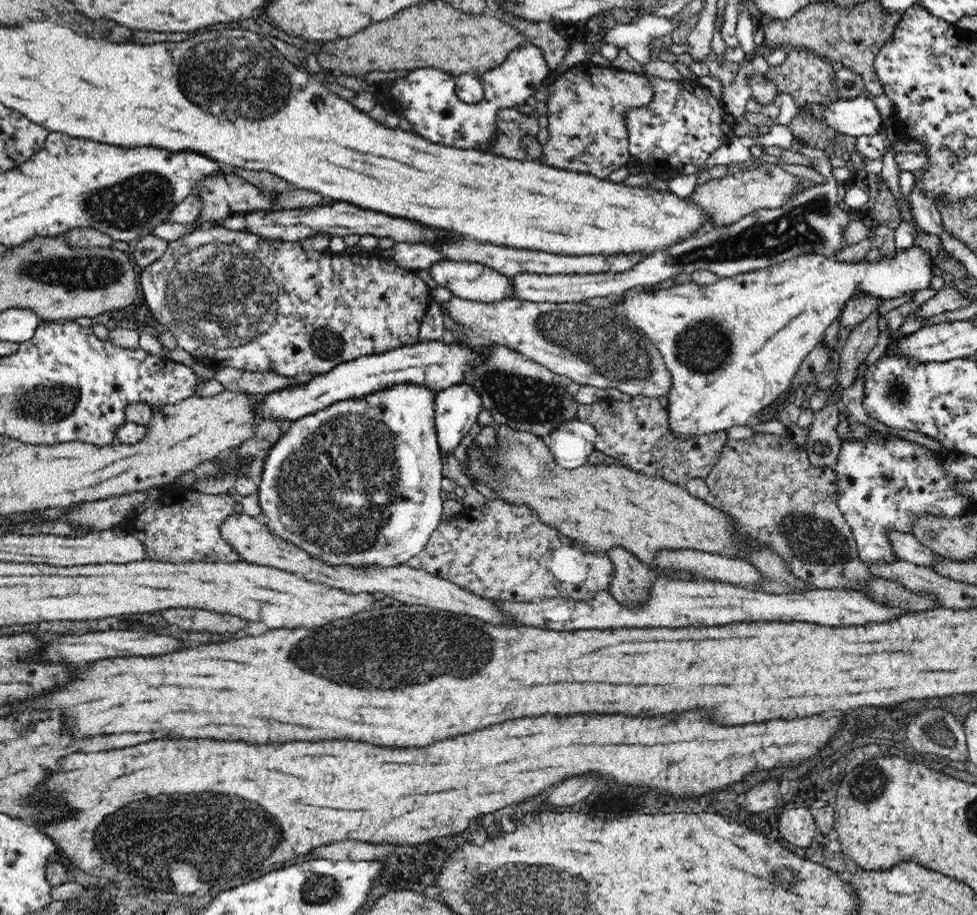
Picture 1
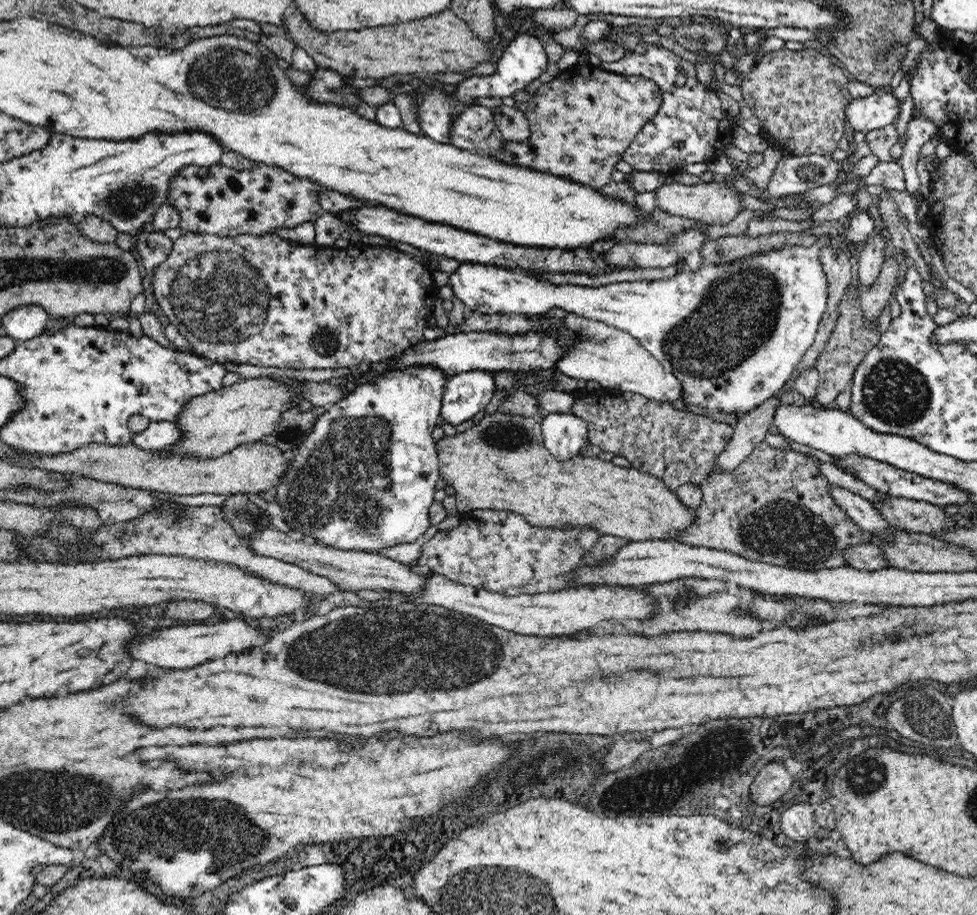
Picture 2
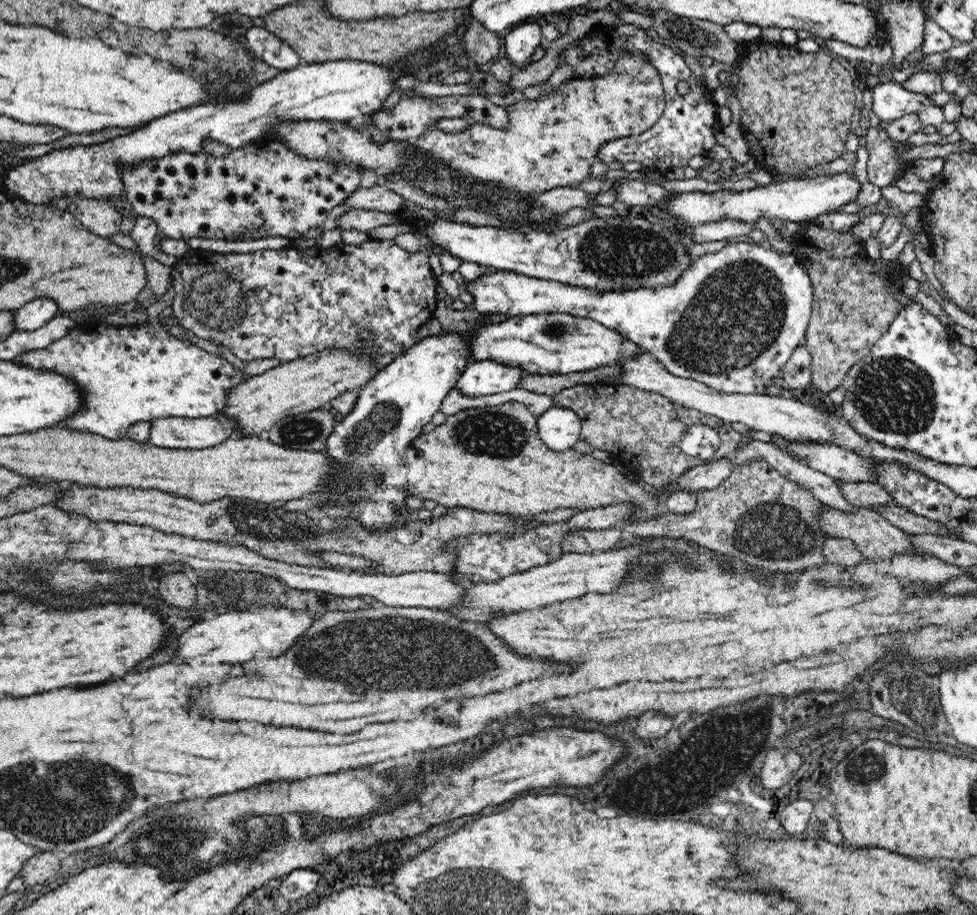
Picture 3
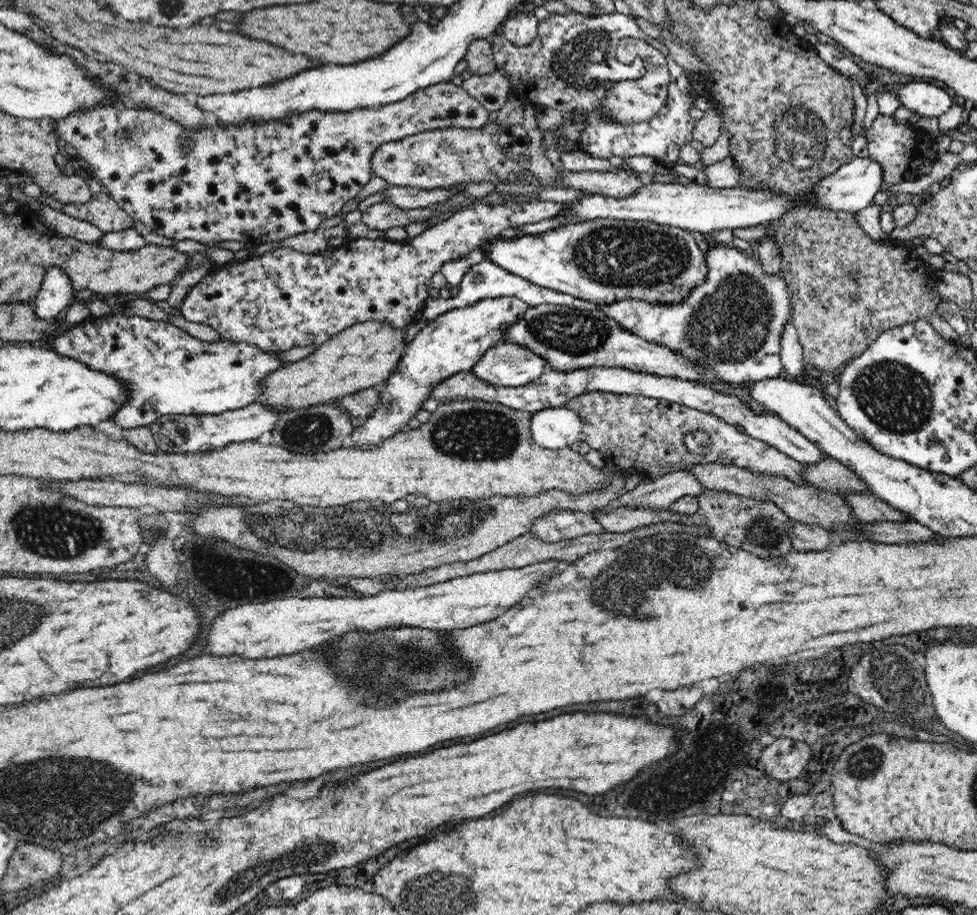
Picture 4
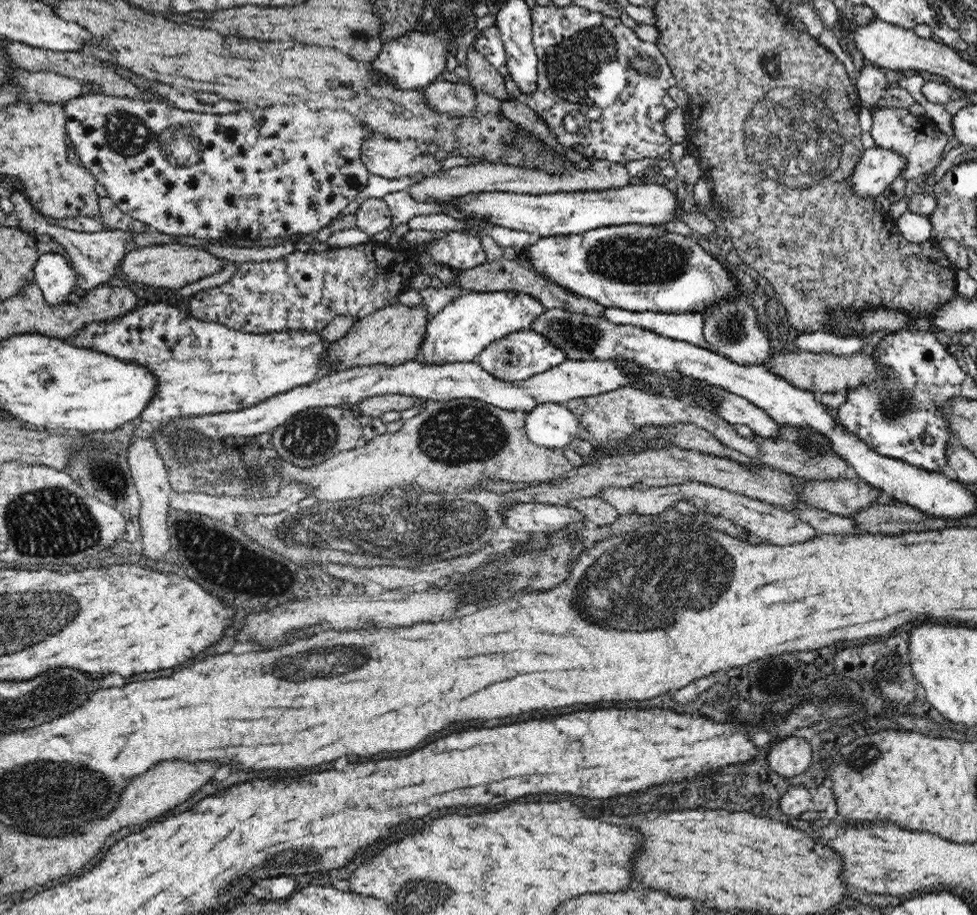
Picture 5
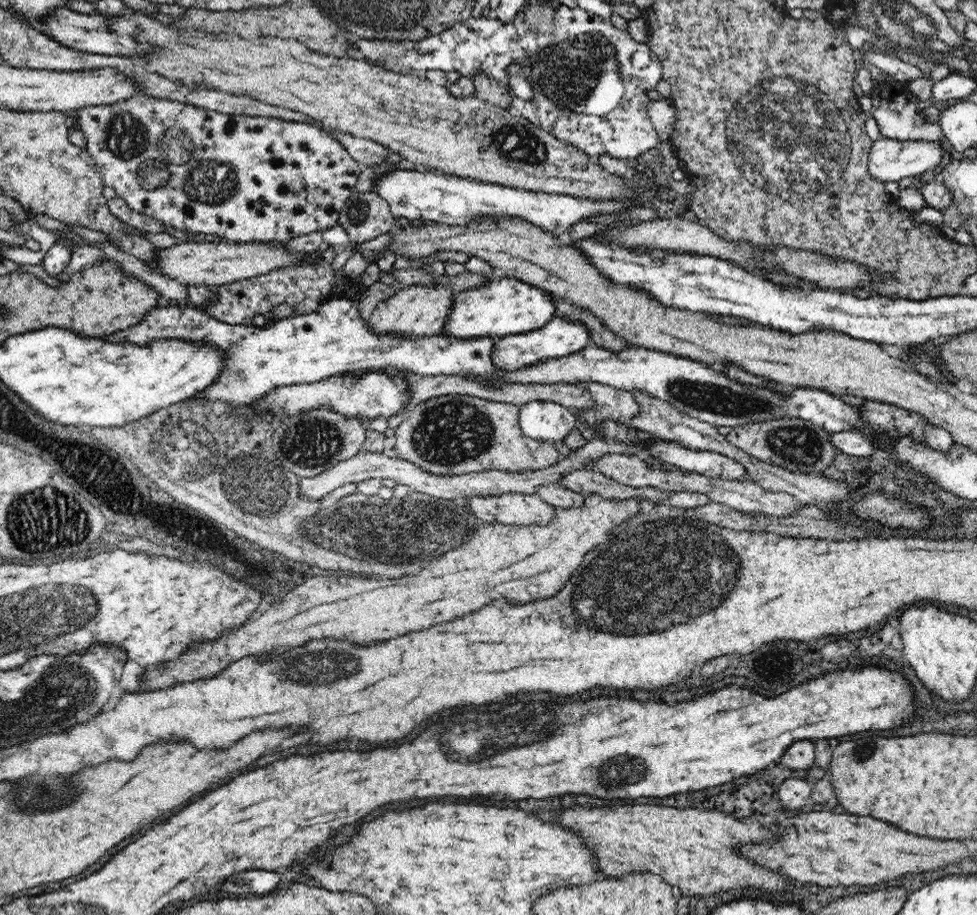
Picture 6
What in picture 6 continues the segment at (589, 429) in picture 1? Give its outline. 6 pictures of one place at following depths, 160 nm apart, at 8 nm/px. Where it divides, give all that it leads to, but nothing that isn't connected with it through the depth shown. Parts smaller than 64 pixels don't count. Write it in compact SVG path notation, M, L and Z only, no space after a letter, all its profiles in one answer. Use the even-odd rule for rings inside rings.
M530 401L520 406L519 425L534 440L563 441L577 426L575 411L554 401Z

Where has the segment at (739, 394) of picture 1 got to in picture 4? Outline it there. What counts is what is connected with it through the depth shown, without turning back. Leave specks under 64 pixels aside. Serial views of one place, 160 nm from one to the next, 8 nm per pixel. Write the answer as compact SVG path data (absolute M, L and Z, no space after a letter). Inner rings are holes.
M732 244L715 247L706 254L706 276L704 282L696 286L688 298L682 302L646 302L639 298L624 298L618 302L600 305L606 317L616 321L628 332L636 333L650 343L662 345L670 351L678 352L690 363L710 369L714 379L726 384L752 384L761 380L778 378L781 364L781 342L784 325L793 322L793 296L783 274L768 274L756 253L745 255Z

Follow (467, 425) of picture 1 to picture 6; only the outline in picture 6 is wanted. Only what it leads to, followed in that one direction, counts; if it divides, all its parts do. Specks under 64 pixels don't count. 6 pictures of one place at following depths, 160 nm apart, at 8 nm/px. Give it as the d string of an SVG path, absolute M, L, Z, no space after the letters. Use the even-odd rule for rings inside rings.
M554 316L542 328L496 339L492 346L492 352L490 352L491 362L496 371L516 372L538 363L572 356L589 345L591 345L590 333L582 323L572 323L564 318Z

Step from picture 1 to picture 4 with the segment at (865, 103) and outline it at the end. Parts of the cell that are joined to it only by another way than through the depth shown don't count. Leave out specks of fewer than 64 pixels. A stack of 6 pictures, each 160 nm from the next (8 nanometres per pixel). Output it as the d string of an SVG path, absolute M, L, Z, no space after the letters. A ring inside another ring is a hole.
M926 82L904 83L894 93L900 106L920 117L939 118L955 101L940 87Z

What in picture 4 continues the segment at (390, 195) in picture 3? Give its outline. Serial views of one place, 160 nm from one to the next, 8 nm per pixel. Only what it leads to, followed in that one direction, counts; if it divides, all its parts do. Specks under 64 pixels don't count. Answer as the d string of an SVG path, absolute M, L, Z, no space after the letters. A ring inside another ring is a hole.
M389 185L383 191L384 201L402 210L414 210L431 206L434 202L446 202L450 196L458 194L464 189L464 185L451 189L426 190L412 187Z

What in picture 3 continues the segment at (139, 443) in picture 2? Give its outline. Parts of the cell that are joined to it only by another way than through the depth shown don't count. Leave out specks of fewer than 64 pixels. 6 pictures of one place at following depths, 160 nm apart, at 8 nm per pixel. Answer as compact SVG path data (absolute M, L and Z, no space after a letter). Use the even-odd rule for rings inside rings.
M224 415L157 418L151 421L148 441L160 448L212 448L228 437L233 437L232 432L234 423Z

